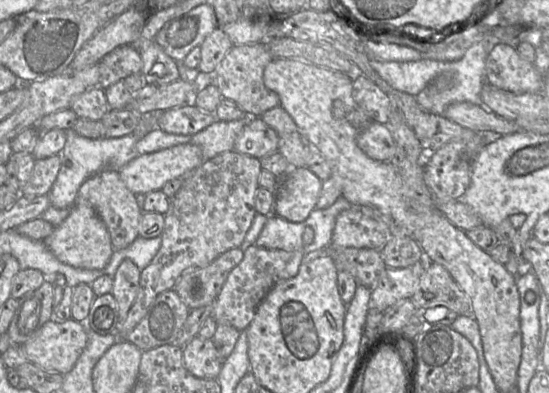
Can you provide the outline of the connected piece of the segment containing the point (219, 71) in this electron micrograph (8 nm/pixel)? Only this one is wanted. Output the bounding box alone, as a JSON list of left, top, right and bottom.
[214,43,281,117]

